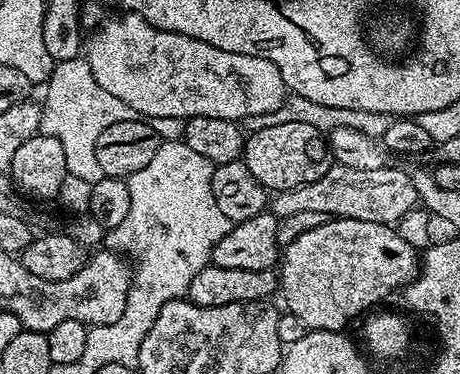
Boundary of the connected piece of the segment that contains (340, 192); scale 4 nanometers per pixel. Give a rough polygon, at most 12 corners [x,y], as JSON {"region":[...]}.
{"region":[[333,164],[322,180],[277,193],[296,212],[387,226],[417,202],[407,169]]}

